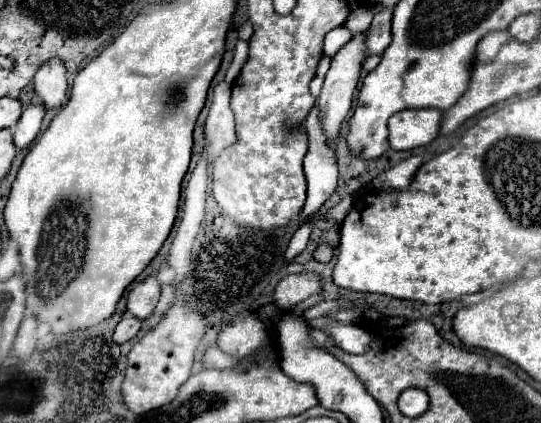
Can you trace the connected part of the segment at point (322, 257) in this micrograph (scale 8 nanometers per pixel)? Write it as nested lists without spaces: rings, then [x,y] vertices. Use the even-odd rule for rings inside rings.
[[[320,243],[313,253],[313,258],[320,263],[328,263],[333,257],[333,247],[328,243]]]

